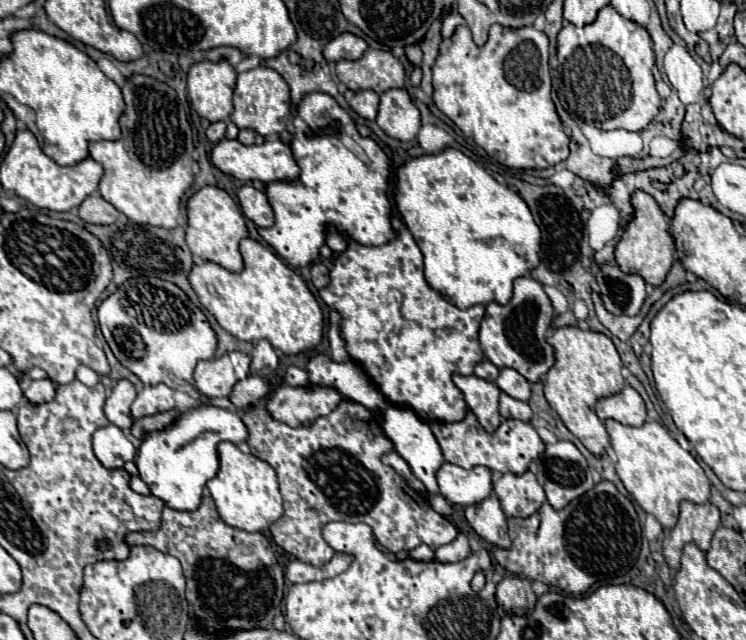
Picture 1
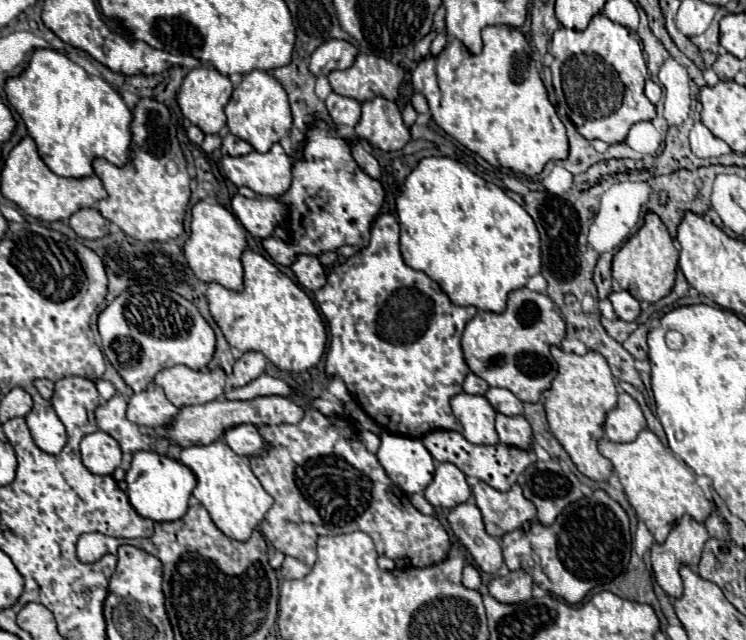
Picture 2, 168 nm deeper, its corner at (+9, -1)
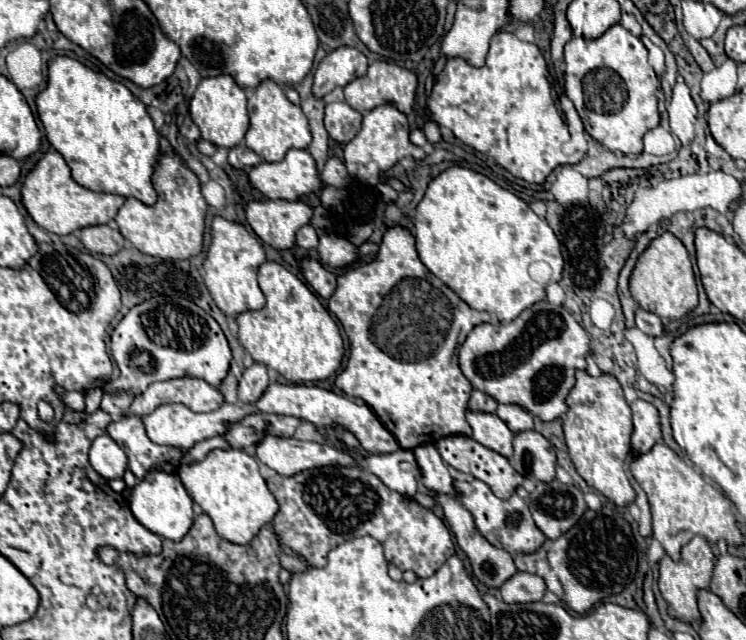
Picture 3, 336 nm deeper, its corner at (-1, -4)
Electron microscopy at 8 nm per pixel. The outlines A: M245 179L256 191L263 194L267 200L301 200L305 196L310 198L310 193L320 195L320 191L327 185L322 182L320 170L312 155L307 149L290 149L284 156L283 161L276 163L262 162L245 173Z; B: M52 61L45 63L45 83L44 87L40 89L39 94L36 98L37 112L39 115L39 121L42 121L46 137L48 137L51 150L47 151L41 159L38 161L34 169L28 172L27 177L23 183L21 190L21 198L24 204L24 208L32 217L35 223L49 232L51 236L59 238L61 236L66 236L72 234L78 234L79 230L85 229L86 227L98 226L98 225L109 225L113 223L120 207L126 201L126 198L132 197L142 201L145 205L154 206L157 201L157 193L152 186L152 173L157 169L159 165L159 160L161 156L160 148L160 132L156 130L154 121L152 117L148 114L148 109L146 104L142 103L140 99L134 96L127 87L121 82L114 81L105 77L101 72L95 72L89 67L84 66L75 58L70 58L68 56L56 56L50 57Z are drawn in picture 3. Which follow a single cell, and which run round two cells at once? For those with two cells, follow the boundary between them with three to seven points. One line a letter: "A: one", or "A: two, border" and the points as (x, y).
A: one
B: two, border (51, 148), (61, 156), (78, 183), (91, 190), (120, 194), (125, 198)

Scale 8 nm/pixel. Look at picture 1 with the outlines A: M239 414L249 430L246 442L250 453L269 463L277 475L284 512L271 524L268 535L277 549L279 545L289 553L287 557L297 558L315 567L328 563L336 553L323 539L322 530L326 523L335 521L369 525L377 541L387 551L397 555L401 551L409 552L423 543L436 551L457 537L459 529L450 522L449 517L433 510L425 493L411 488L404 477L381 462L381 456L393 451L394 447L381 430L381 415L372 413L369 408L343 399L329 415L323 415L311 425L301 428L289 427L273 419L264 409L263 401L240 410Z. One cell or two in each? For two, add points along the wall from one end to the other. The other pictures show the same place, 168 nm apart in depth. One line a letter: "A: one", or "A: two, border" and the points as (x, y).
A: one

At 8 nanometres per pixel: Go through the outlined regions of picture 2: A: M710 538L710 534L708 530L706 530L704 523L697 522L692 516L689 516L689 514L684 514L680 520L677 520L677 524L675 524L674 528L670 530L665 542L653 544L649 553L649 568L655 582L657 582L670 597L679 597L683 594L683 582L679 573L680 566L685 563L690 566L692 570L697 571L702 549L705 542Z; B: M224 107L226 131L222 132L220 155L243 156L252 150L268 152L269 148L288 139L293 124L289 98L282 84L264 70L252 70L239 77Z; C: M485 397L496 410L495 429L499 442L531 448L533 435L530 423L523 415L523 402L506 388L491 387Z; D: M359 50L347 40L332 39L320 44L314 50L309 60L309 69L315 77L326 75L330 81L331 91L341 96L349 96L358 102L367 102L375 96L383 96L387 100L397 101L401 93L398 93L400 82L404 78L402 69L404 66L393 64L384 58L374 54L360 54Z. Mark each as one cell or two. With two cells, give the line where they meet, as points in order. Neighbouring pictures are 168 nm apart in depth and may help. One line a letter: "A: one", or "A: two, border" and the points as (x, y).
A: one
B: two, border (226, 131), (229, 130), (238, 135), (254, 149)
C: two, border (496, 413), (499, 411), (507, 415), (522, 415)
D: two, border (359, 53), (348, 67), (332, 69), (326, 75)

